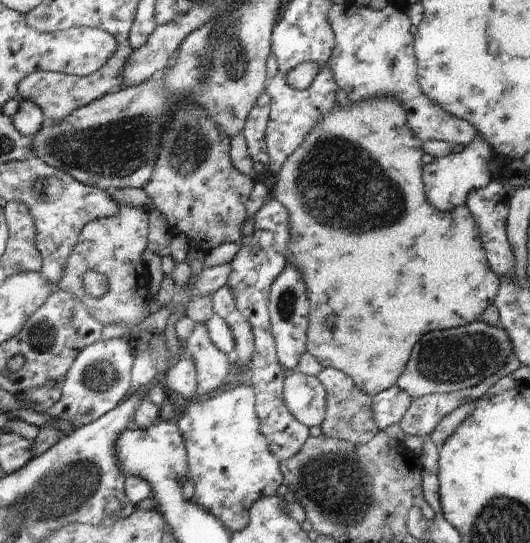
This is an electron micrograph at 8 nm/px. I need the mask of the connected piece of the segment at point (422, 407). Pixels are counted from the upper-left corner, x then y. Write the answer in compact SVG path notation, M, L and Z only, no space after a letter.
M459 391L413 399L398 426L410 436L429 435L444 416L464 404L464 399Z

